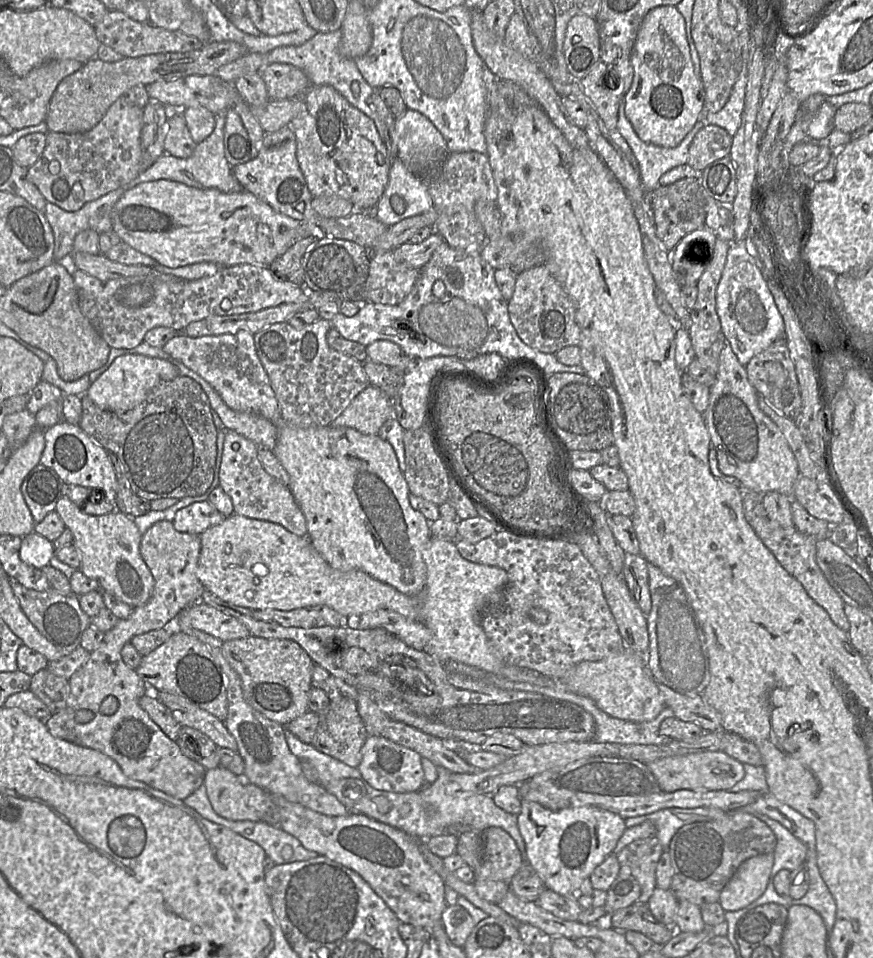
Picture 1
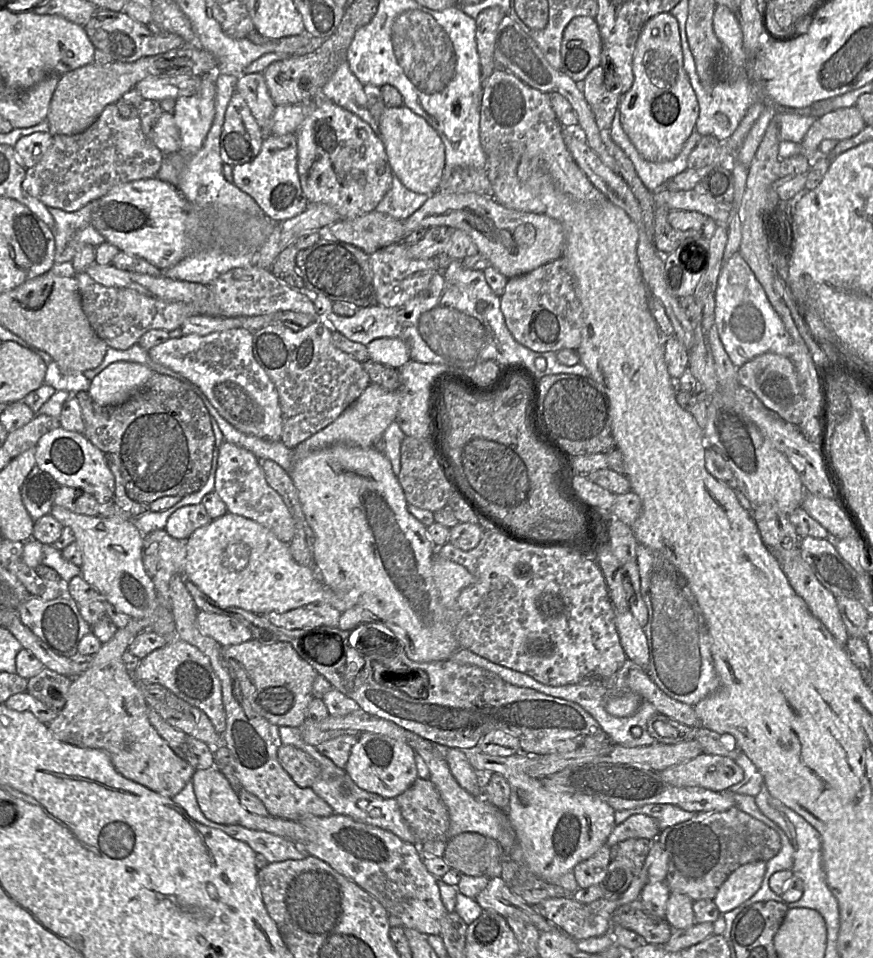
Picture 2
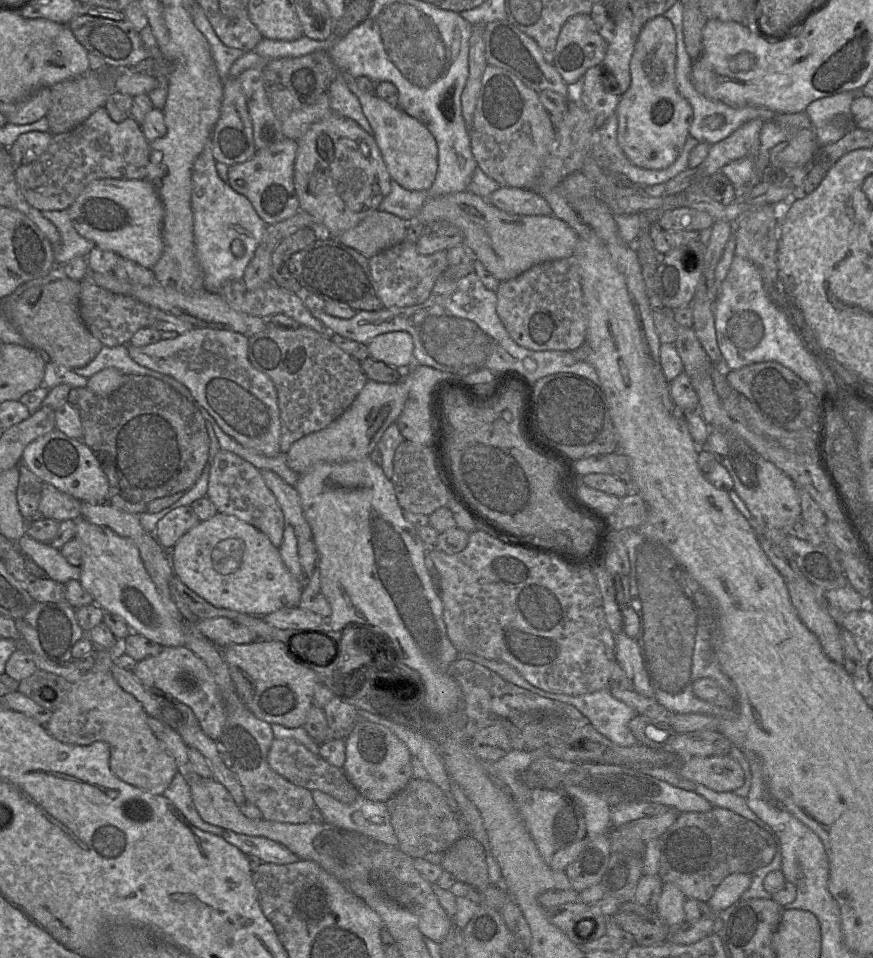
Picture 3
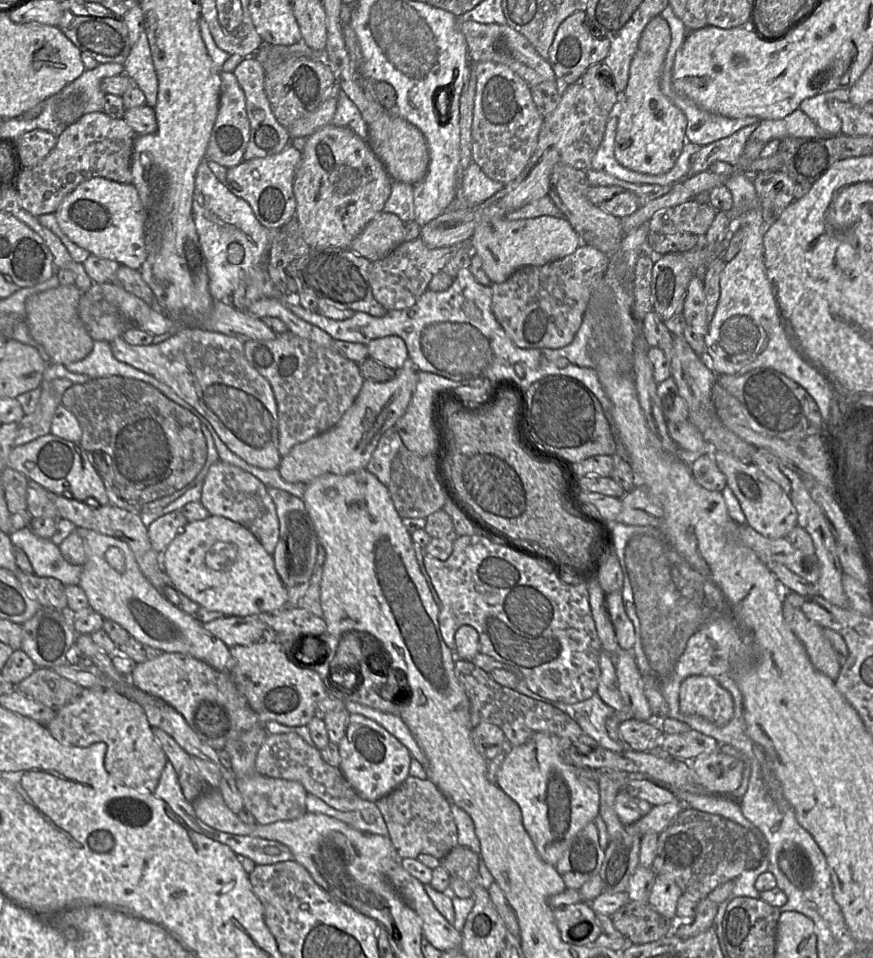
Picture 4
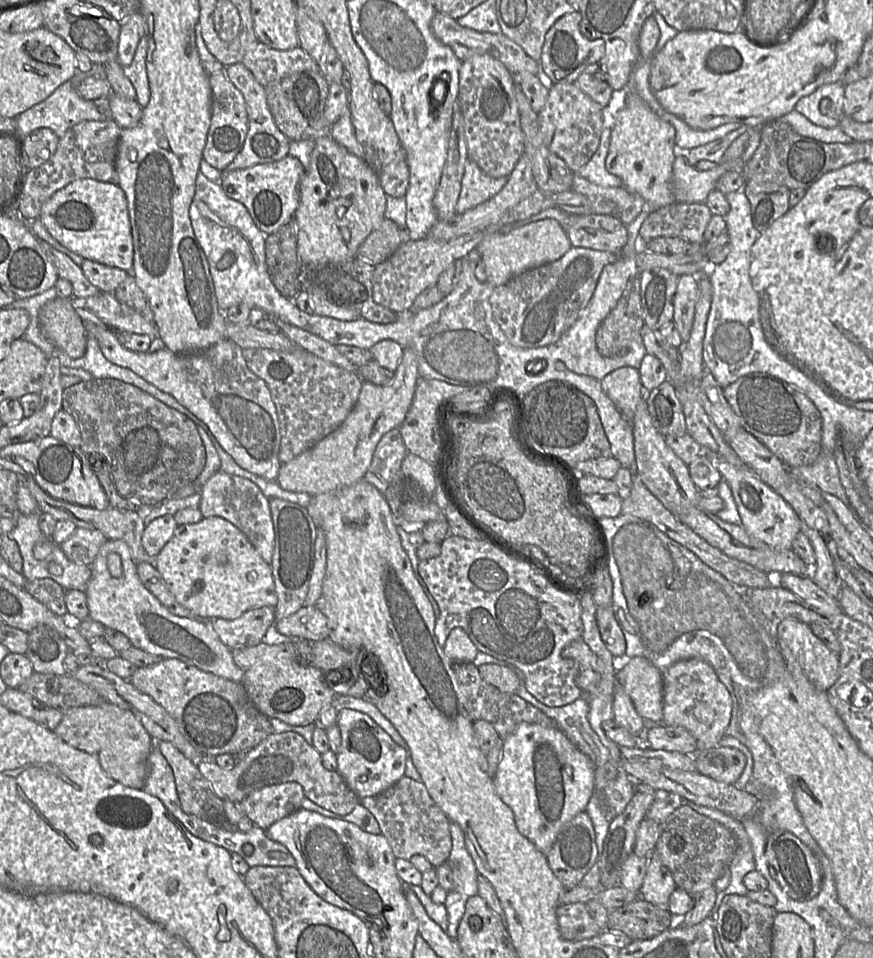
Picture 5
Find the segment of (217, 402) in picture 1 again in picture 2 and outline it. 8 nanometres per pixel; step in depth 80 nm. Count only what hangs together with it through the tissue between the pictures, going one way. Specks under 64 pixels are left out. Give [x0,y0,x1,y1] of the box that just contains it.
[187,382,292,472]

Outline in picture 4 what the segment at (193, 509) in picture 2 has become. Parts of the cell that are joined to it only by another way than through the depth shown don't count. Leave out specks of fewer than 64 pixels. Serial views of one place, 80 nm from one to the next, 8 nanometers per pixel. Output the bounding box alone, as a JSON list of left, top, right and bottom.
[147,510,188,554]

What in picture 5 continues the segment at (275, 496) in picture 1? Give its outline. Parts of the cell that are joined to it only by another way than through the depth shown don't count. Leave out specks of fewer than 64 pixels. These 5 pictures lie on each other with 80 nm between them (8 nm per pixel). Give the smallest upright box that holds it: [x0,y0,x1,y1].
[198,471,275,564]

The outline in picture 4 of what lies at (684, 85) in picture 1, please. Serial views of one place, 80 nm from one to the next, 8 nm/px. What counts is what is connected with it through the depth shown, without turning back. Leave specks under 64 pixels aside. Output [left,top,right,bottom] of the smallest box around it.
[615,15,687,174]

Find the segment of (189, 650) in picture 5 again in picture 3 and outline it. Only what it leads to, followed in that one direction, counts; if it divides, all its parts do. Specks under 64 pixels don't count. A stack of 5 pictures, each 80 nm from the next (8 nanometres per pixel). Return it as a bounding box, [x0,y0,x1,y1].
[74,518,185,647]

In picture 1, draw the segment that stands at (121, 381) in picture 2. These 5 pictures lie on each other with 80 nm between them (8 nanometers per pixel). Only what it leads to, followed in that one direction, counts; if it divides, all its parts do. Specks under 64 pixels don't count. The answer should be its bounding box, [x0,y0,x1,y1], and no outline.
[86,354,180,412]

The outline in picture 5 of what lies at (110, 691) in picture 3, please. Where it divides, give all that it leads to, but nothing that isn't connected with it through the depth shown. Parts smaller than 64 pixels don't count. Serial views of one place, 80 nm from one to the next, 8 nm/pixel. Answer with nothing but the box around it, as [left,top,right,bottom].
[53,701,156,789]

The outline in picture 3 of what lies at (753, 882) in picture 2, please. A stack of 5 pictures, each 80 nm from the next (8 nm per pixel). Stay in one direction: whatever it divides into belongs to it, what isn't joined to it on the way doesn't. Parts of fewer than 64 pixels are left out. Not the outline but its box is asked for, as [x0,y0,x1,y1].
[707,873,751,912]

